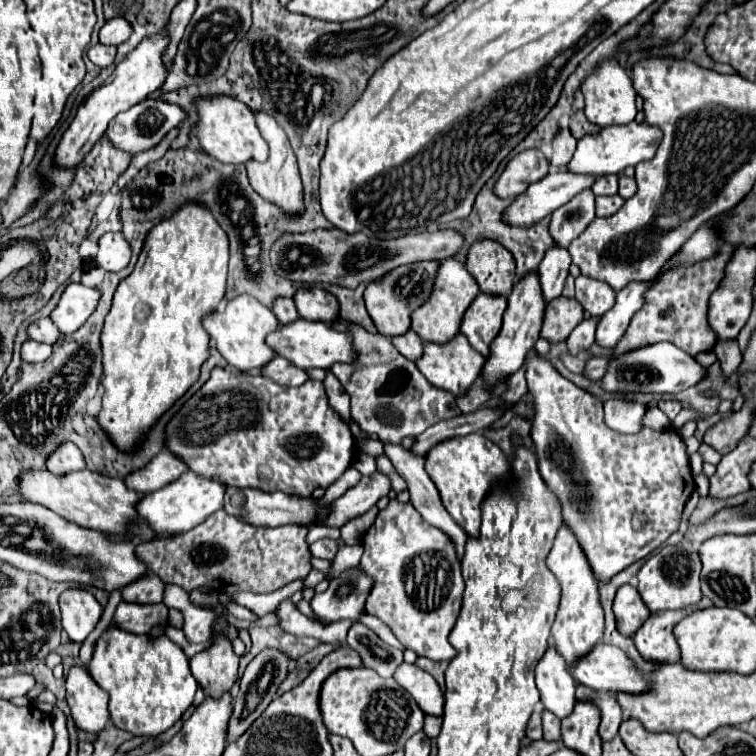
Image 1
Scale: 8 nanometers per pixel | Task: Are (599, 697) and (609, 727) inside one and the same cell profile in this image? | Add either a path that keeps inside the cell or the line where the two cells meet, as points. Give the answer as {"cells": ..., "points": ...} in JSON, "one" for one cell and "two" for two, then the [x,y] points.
{"cells":"one","points":[[615,723]]}

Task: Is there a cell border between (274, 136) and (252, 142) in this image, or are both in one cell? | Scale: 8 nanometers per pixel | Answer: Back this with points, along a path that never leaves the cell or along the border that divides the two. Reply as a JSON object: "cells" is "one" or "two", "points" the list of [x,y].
{"cells":"two","points":[[245,166],[250,161],[264,162],[268,158],[269,153],[268,144],[261,136],[256,123],[255,110]]}

